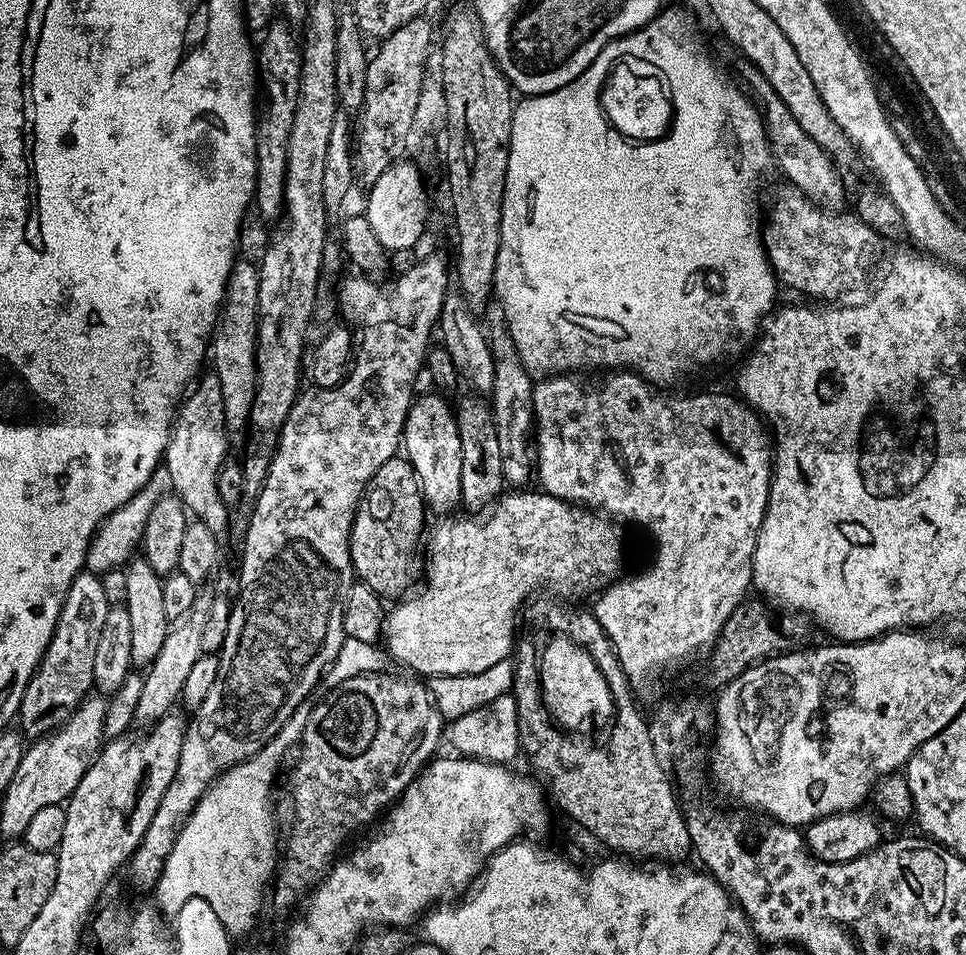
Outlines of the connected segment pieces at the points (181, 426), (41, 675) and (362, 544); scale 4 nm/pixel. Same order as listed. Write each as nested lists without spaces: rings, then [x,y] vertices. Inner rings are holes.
[[[208,370],[199,377],[195,388],[179,405],[176,418],[172,421],[172,433],[162,464],[171,491],[180,497],[185,509],[211,532],[220,534],[228,524],[229,505],[220,496],[218,478],[220,467],[229,459],[230,439],[222,402],[222,382],[218,382],[216,371]]]
[[[87,570],[78,573],[68,588],[54,634],[20,703],[18,728],[25,737],[39,738],[59,728],[93,691],[94,650],[98,647],[98,630],[102,630],[102,622],[106,622],[109,607],[100,576]]]
[[[393,458],[386,461],[382,466],[378,466],[374,478],[368,483],[367,488],[364,489],[364,497],[360,499],[360,504],[356,507],[356,517],[352,523],[350,538],[348,539],[348,549],[352,555],[352,571],[358,577],[359,583],[370,586],[370,590],[374,590],[376,595],[381,598],[387,598],[387,596],[396,596],[395,598],[403,597],[405,593],[409,591],[407,588],[410,587],[415,580],[417,583],[418,560],[416,564],[416,547],[418,547],[419,544],[421,547],[422,537],[426,532],[426,524],[424,528],[424,512],[426,513],[426,505],[424,502],[424,496],[420,493],[420,483],[416,481],[416,471],[412,469],[412,465],[408,463],[407,459]]]

